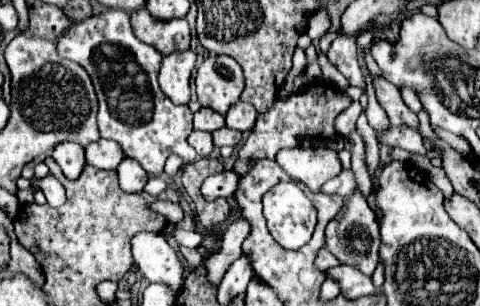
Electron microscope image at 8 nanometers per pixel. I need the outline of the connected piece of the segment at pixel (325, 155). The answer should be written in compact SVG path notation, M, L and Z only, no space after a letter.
M285 148L275 156L275 162L313 192L319 192L327 180L341 172L337 152L329 148Z

